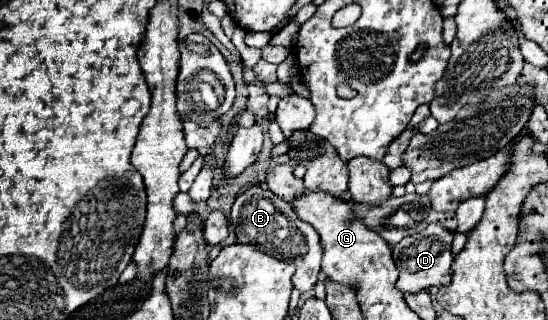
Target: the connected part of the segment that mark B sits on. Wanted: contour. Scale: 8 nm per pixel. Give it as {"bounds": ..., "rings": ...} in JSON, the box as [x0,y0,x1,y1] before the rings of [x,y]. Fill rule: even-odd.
{"bounds":[230,185,322,293],"rings":[[[252,185],[244,193],[240,193],[232,205],[230,223],[236,233],[238,243],[248,243],[258,251],[270,251],[278,257],[292,259],[296,273],[292,277],[294,287],[304,293],[320,279],[320,261],[322,261],[322,245],[316,229],[312,225],[304,223],[294,209],[290,209],[290,203],[276,197],[270,189],[264,189],[262,185]]]}

